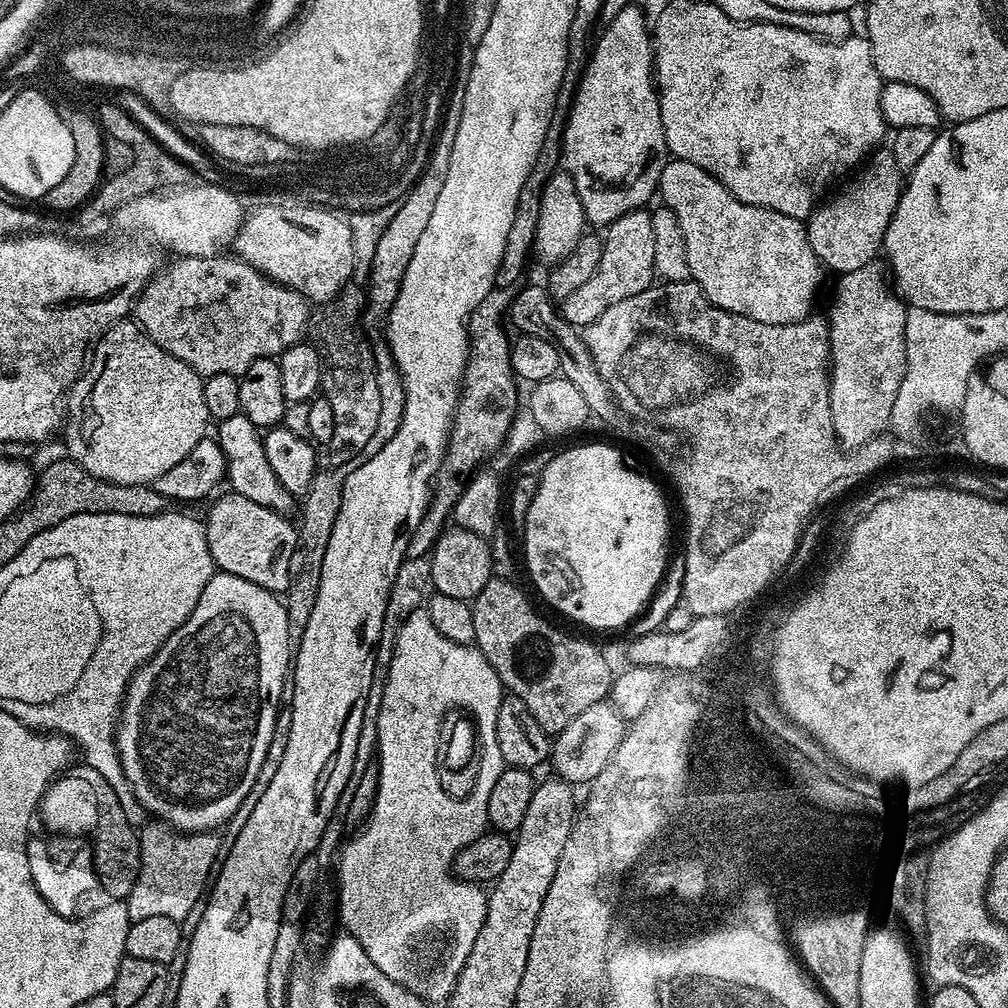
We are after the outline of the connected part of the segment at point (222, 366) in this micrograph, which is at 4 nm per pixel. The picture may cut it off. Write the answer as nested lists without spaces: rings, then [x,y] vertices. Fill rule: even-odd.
[[[232,254],[181,256],[168,269],[157,271],[144,285],[135,305],[134,316],[148,337],[162,350],[186,362],[201,377],[230,374],[239,377],[256,360],[279,357],[281,352],[305,339],[310,301],[293,288],[287,288]]]

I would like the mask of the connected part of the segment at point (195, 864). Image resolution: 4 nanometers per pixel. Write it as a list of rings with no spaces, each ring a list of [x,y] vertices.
[[[158,822],[140,828],[140,868],[139,876],[131,888],[130,894],[125,897],[130,922],[141,921],[144,918],[168,917],[178,921],[185,921],[186,916],[193,910],[199,898],[203,897],[204,884],[211,877],[217,863],[218,840],[213,833],[178,833]]]

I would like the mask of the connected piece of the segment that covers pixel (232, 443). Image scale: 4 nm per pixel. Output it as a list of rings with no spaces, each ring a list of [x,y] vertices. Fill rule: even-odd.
[[[241,414],[234,418],[219,421],[214,428],[214,439],[220,445],[224,455],[226,480],[227,483],[232,483],[231,491],[235,495],[250,498],[250,502],[258,502],[258,506],[266,506],[270,510],[285,514],[291,513],[292,507],[297,507],[297,497],[293,496],[290,490],[286,490],[286,486],[282,486],[282,482],[278,482],[278,474],[274,474],[274,470],[270,470],[270,462],[266,462],[266,450],[264,449],[261,429],[255,428],[250,422],[250,418],[246,418]]]

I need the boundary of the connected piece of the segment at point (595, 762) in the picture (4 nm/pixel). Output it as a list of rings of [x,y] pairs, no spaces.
[[[601,702],[582,710],[570,726],[566,726],[551,741],[550,764],[556,767],[555,775],[573,786],[587,785],[602,773],[603,767],[619,748],[626,729],[625,717],[610,702]]]

